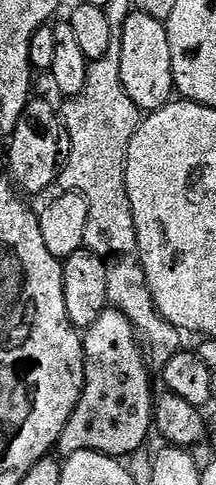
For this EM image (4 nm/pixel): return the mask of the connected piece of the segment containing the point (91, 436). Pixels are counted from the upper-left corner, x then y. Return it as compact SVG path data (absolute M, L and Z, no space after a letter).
M108 307L103 310L100 317L95 320L92 325L86 326L85 336L83 337L83 356L87 363L87 379L83 384L83 394L81 399L77 403L77 407L73 411L73 415L67 420L67 426L65 431L59 436L59 444L57 446L58 452L63 452L63 455L70 455L81 451L82 449L97 449L102 453L109 453L112 457L117 457L120 459L126 458L126 453L135 453L143 444L147 441L147 436L153 433L153 426L155 423L155 409L157 406L157 392L151 386L151 373L147 370L147 365L149 366L148 358L145 356L145 349L141 344L140 334L137 332L134 323L130 321L129 318L122 313L121 310L114 307Z

